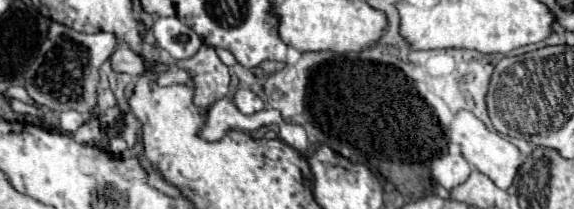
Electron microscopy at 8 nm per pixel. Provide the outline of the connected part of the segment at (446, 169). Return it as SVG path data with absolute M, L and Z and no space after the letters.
M445 155L431 163L433 179L445 189L455 189L471 175L471 165L463 155Z

